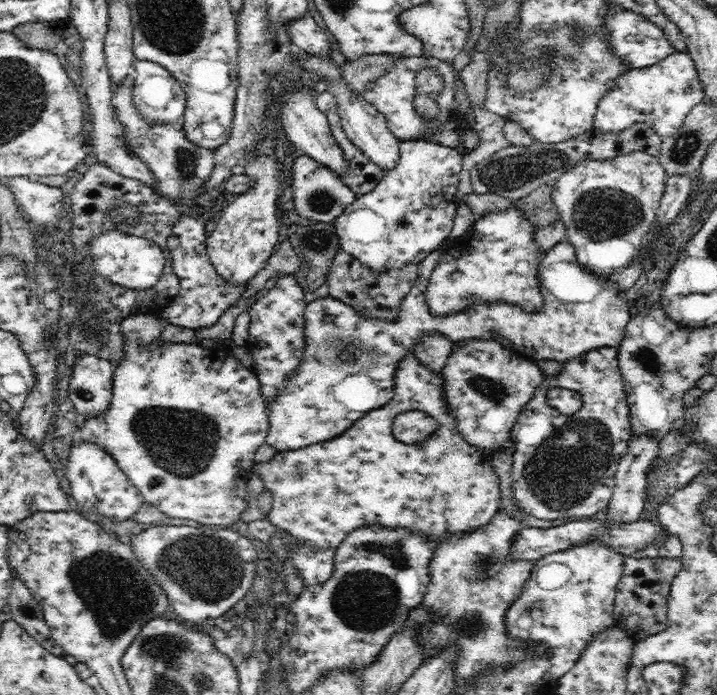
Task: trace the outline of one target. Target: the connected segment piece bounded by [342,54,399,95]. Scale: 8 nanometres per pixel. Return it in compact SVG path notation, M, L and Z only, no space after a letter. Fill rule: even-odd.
M377 54L372 56L362 56L358 60L350 60L342 66L342 77L346 87L356 95L363 95L365 86L375 82L392 69L398 62L399 56L396 54Z

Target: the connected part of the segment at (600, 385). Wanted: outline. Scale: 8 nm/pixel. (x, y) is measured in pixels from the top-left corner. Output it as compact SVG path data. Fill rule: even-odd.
M598 347L574 356L562 364L562 370L557 375L545 375L544 380L536 390L536 410L534 400L529 400L511 430L513 464L512 492L517 504L528 514L542 520L556 518L594 518L602 515L610 502L614 487L619 460L626 454L631 436L634 434L630 425L630 411L627 394L618 364L617 347ZM551 388L570 389L581 394L582 406L574 416L563 415L547 403L547 392Z

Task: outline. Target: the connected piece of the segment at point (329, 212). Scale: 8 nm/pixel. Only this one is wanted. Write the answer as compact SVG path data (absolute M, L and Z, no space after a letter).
M298 154L291 170L293 201L297 214L302 218L332 223L358 198L358 194L342 183L340 176L307 154Z

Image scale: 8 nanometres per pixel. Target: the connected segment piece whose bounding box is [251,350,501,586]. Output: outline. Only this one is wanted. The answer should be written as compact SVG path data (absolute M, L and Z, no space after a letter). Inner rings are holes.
M410 350L406 352L406 358L398 362L393 382L393 397L382 408L367 411L366 416L340 436L298 450L277 451L270 462L252 466L251 472L258 473L273 497L268 519L275 528L297 540L295 548L290 550L292 567L306 586L324 584L332 577L336 550L356 528L379 524L390 529L408 529L426 535L430 543L438 546L448 536L470 533L486 526L499 510L500 479L494 472L492 457L482 448L468 444L458 432L455 418L447 407L441 373L432 372ZM412 410L427 412L439 424L436 435L428 438L421 447L411 447L396 440L392 432L394 418Z

